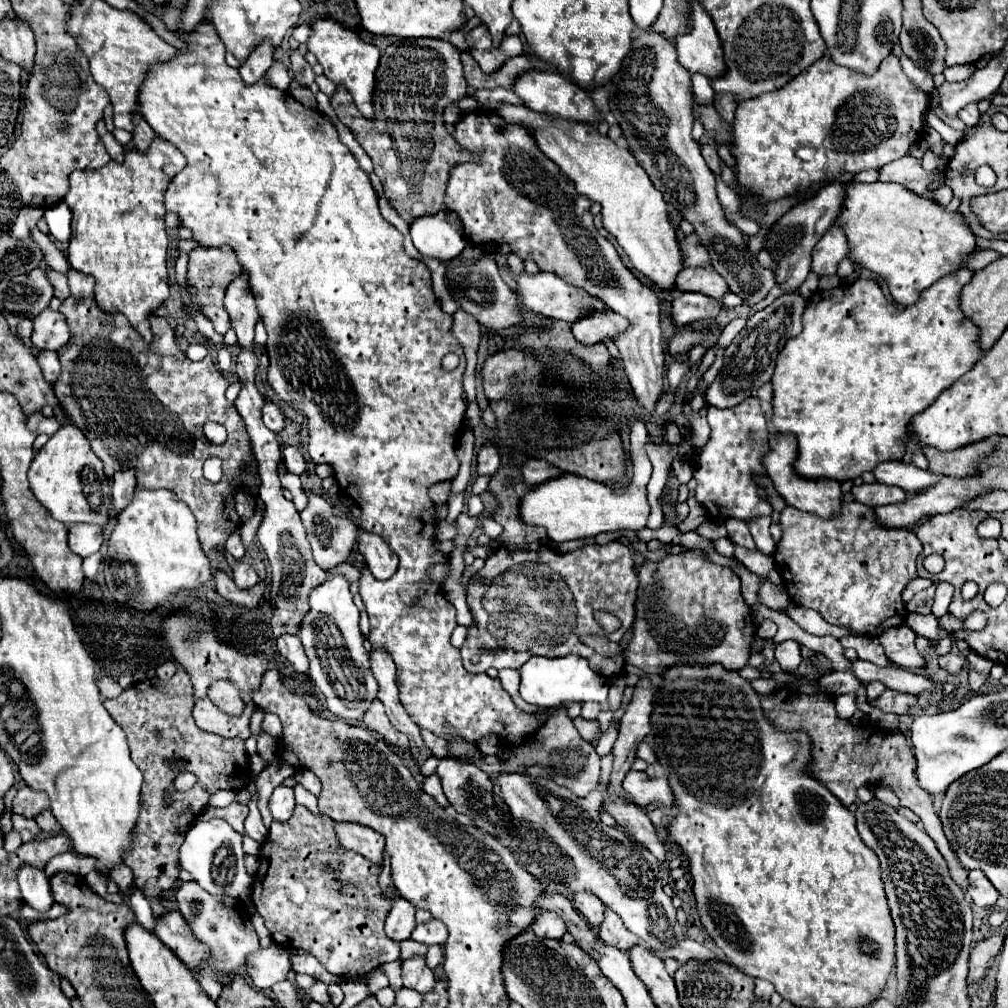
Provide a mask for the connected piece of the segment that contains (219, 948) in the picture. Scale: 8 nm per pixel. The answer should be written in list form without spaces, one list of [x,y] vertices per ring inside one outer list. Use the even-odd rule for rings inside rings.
[[[195,881],[181,883],[181,887],[175,893],[175,899],[177,899],[177,907],[179,907],[181,915],[185,917],[185,921],[193,929],[193,935],[211,947],[211,959],[207,961],[205,969],[201,969],[195,977],[197,977],[199,985],[205,989],[205,993],[215,1001],[223,989],[217,983],[217,975],[221,975],[221,973],[231,975],[235,969],[243,967],[247,955],[251,951],[261,949],[259,937],[251,925],[251,919],[249,919],[245,905],[239,899],[233,899],[229,895],[221,895],[221,897],[211,895],[205,889],[201,889]]]

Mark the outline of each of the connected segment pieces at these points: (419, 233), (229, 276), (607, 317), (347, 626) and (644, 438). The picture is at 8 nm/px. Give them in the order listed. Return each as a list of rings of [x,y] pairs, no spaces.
[[[439,211],[437,215],[425,215],[409,225],[409,233],[415,249],[431,259],[451,261],[467,247],[461,221],[453,211]]]
[[[197,247],[189,253],[189,267],[187,267],[187,291],[191,293],[191,301],[185,305],[189,311],[199,311],[207,319],[211,319],[217,333],[225,335],[231,327],[229,315],[223,307],[225,287],[241,275],[241,265],[237,263],[235,251],[231,247]]]
[[[607,309],[605,313],[597,313],[597,315],[579,319],[579,323],[571,325],[575,339],[585,345],[603,343],[605,339],[615,341],[617,335],[625,333],[625,327],[629,327],[629,321],[611,309]]]
[[[343,575],[327,579],[311,593],[311,611],[305,615],[299,637],[311,661],[309,675],[323,693],[327,709],[343,721],[361,721],[369,703],[377,699],[377,679],[369,667],[369,655],[359,631],[359,609],[353,603],[349,583]]]
[[[643,419],[631,421],[631,455],[633,455],[633,479],[625,489],[613,489],[603,483],[579,477],[579,475],[563,475],[551,481],[545,481],[533,487],[521,499],[521,519],[527,525],[541,525],[547,529],[547,537],[555,543],[587,539],[607,531],[639,531],[645,527],[649,517],[647,503],[647,483],[651,477],[651,461],[647,457],[645,445],[649,443],[649,435]]]

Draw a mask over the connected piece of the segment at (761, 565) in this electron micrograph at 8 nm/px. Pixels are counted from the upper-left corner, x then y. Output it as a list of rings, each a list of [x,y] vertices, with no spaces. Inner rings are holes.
[[[733,545],[735,547],[735,557],[753,573],[757,575],[767,575],[771,569],[775,569],[775,563],[773,563],[773,557],[771,555],[765,555],[761,551],[749,551],[745,547],[739,547],[739,545]]]

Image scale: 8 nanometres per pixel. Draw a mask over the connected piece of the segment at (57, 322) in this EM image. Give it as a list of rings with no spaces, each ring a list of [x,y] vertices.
[[[47,307],[41,315],[33,319],[33,325],[35,329],[31,335],[31,343],[37,349],[57,351],[69,341],[69,327],[65,317],[59,311],[53,311]]]

